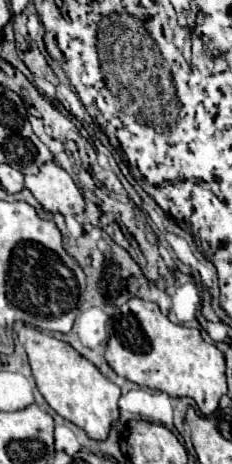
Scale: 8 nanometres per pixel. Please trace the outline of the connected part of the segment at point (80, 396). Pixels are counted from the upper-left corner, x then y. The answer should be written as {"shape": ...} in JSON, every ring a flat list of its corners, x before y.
{"shape":[[27,326,19,330,19,340,27,350,33,378,47,404,59,416,83,428,89,438,105,440,111,424,119,418,119,406,117,406,117,400,121,396,119,386,113,384,107,376,103,376,93,362,89,362,71,344,63,340,57,340,45,332]]}

